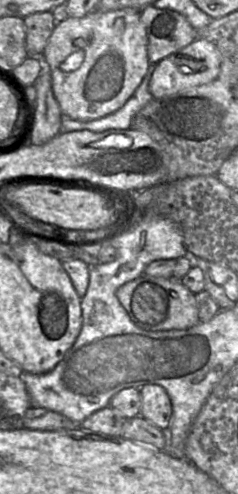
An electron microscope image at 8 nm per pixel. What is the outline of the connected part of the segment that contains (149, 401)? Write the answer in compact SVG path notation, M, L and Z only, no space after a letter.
M147 384L139 390L141 397L140 416L164 430L169 427L172 415L172 404L163 387Z

